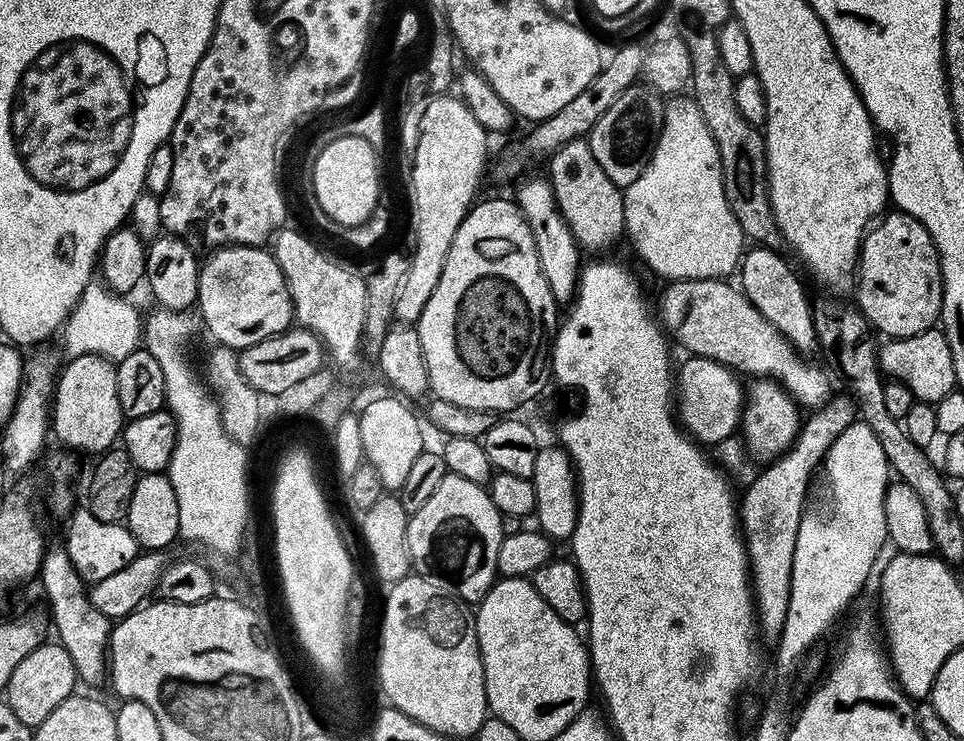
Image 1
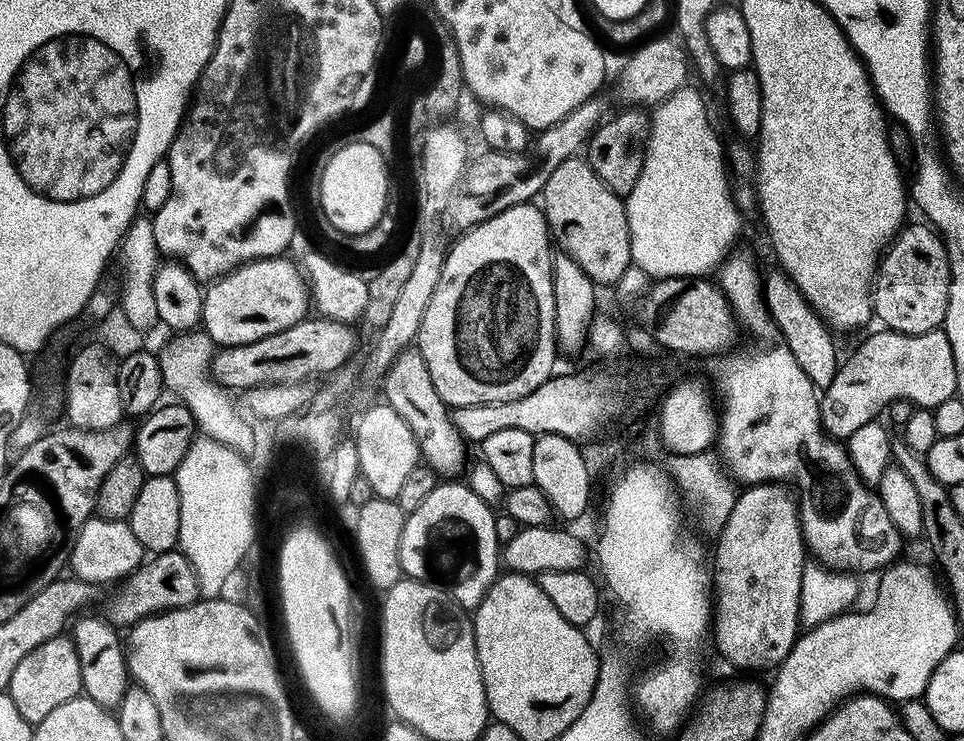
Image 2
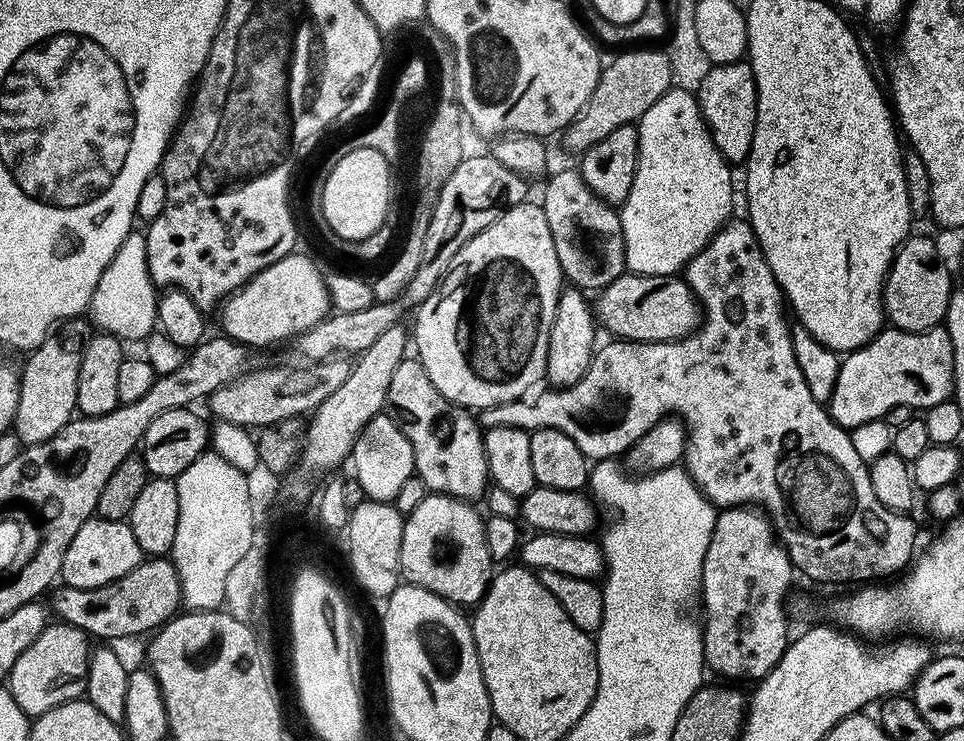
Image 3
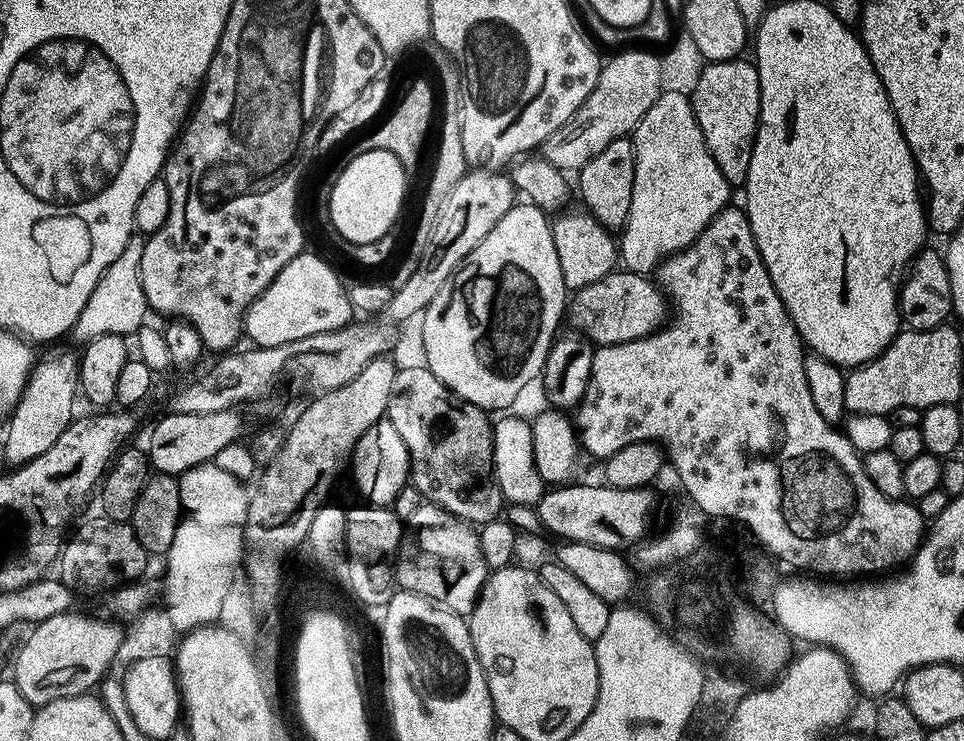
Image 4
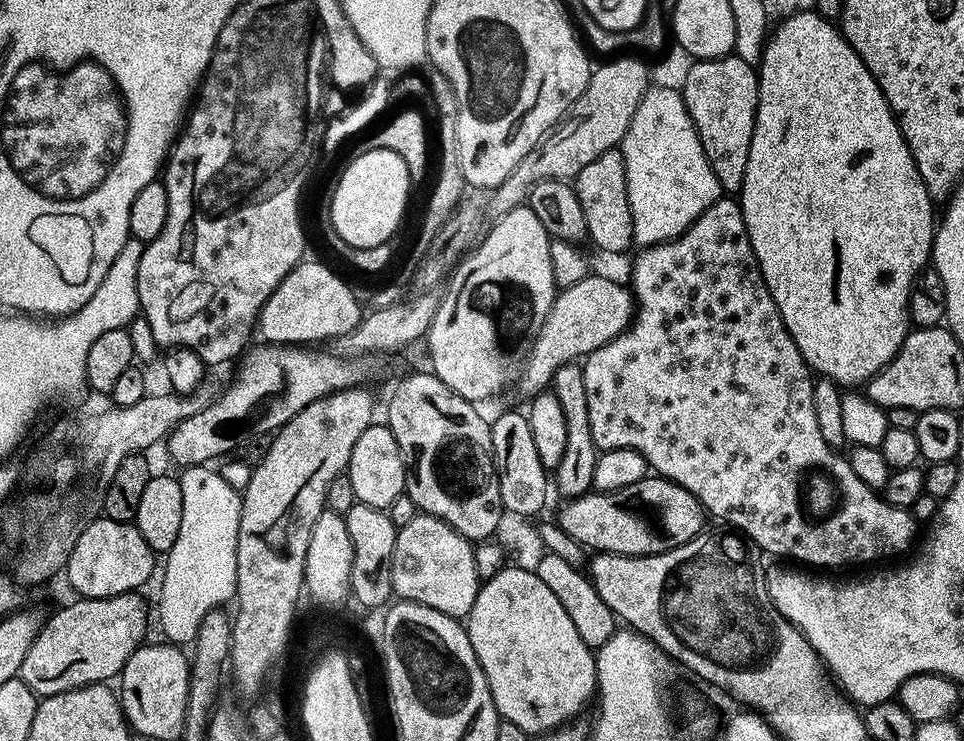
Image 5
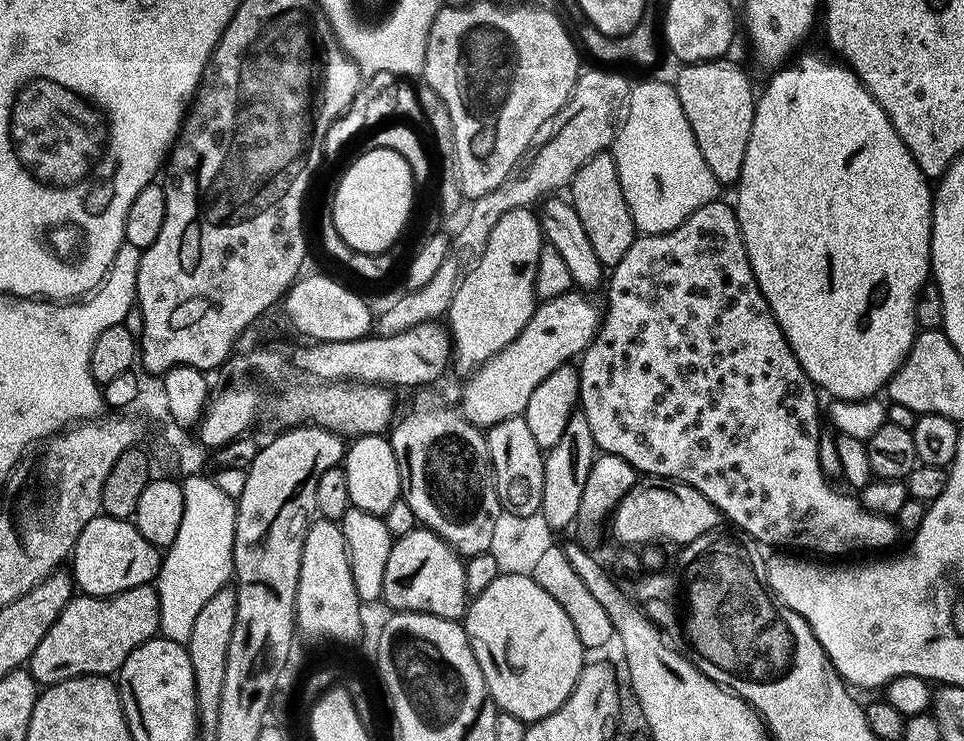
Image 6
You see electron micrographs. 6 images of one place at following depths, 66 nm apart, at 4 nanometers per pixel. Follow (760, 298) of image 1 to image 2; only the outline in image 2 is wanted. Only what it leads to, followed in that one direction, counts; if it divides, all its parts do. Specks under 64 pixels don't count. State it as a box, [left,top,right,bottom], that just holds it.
[762,270,838,390]

